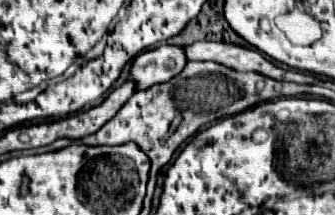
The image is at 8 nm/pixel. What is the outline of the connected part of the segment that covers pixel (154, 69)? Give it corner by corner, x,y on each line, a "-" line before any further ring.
166,44
140,54
134,60
130,76
132,80
136,80
138,90
142,90
142,88
150,88
152,84
168,82
170,78
174,78
184,70
186,62
188,58
186,58
184,46

